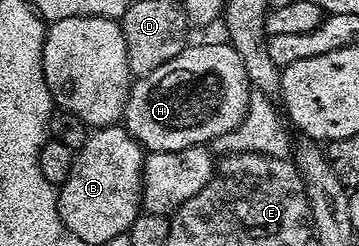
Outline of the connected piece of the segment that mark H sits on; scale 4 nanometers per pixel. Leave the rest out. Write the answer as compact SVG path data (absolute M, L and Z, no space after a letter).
M228 41L205 42L202 46L186 45L167 64L159 64L155 72L140 75L130 85L125 101L123 125L146 151L175 152L188 146L212 143L219 136L231 132L241 123L247 112L251 87L239 52Z

